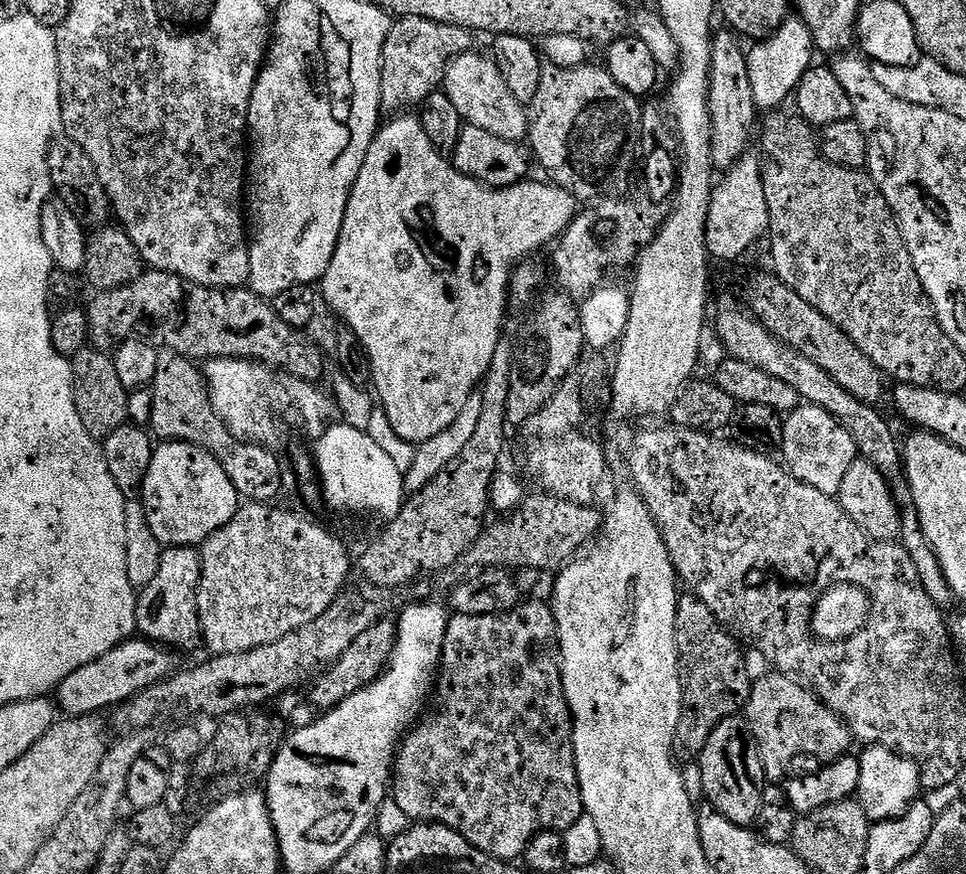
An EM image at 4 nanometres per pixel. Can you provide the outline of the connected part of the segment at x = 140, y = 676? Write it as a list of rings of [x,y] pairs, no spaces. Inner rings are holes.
[[[129,638],[114,646],[102,658],[78,666],[74,674],[66,674],[54,690],[54,699],[65,717],[94,716],[103,713],[103,708],[123,706],[139,692],[153,688],[160,681],[169,679],[173,653],[147,638]]]

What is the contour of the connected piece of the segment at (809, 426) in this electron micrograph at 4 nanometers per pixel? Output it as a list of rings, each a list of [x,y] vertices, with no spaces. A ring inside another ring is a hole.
[[[801,403],[793,412],[787,413],[783,459],[795,465],[795,473],[800,479],[818,490],[839,493],[847,470],[856,463],[858,440],[849,425],[841,422],[835,411],[819,404]]]

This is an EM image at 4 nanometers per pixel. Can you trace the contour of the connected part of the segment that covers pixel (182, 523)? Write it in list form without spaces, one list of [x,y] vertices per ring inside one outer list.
[[[169,440],[155,445],[155,452],[143,482],[142,501],[150,530],[164,546],[203,545],[209,536],[222,530],[222,526],[226,526],[226,522],[230,522],[242,506],[240,490],[234,486],[219,460],[205,448],[199,448],[196,444],[185,444],[183,440]]]

